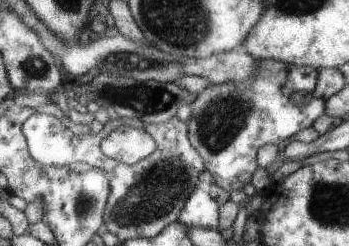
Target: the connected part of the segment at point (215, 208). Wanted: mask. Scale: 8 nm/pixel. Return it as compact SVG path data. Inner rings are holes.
M197 186L193 189L191 197L185 201L179 221L189 227L219 230L220 206L217 204L217 200L209 195L205 186Z

